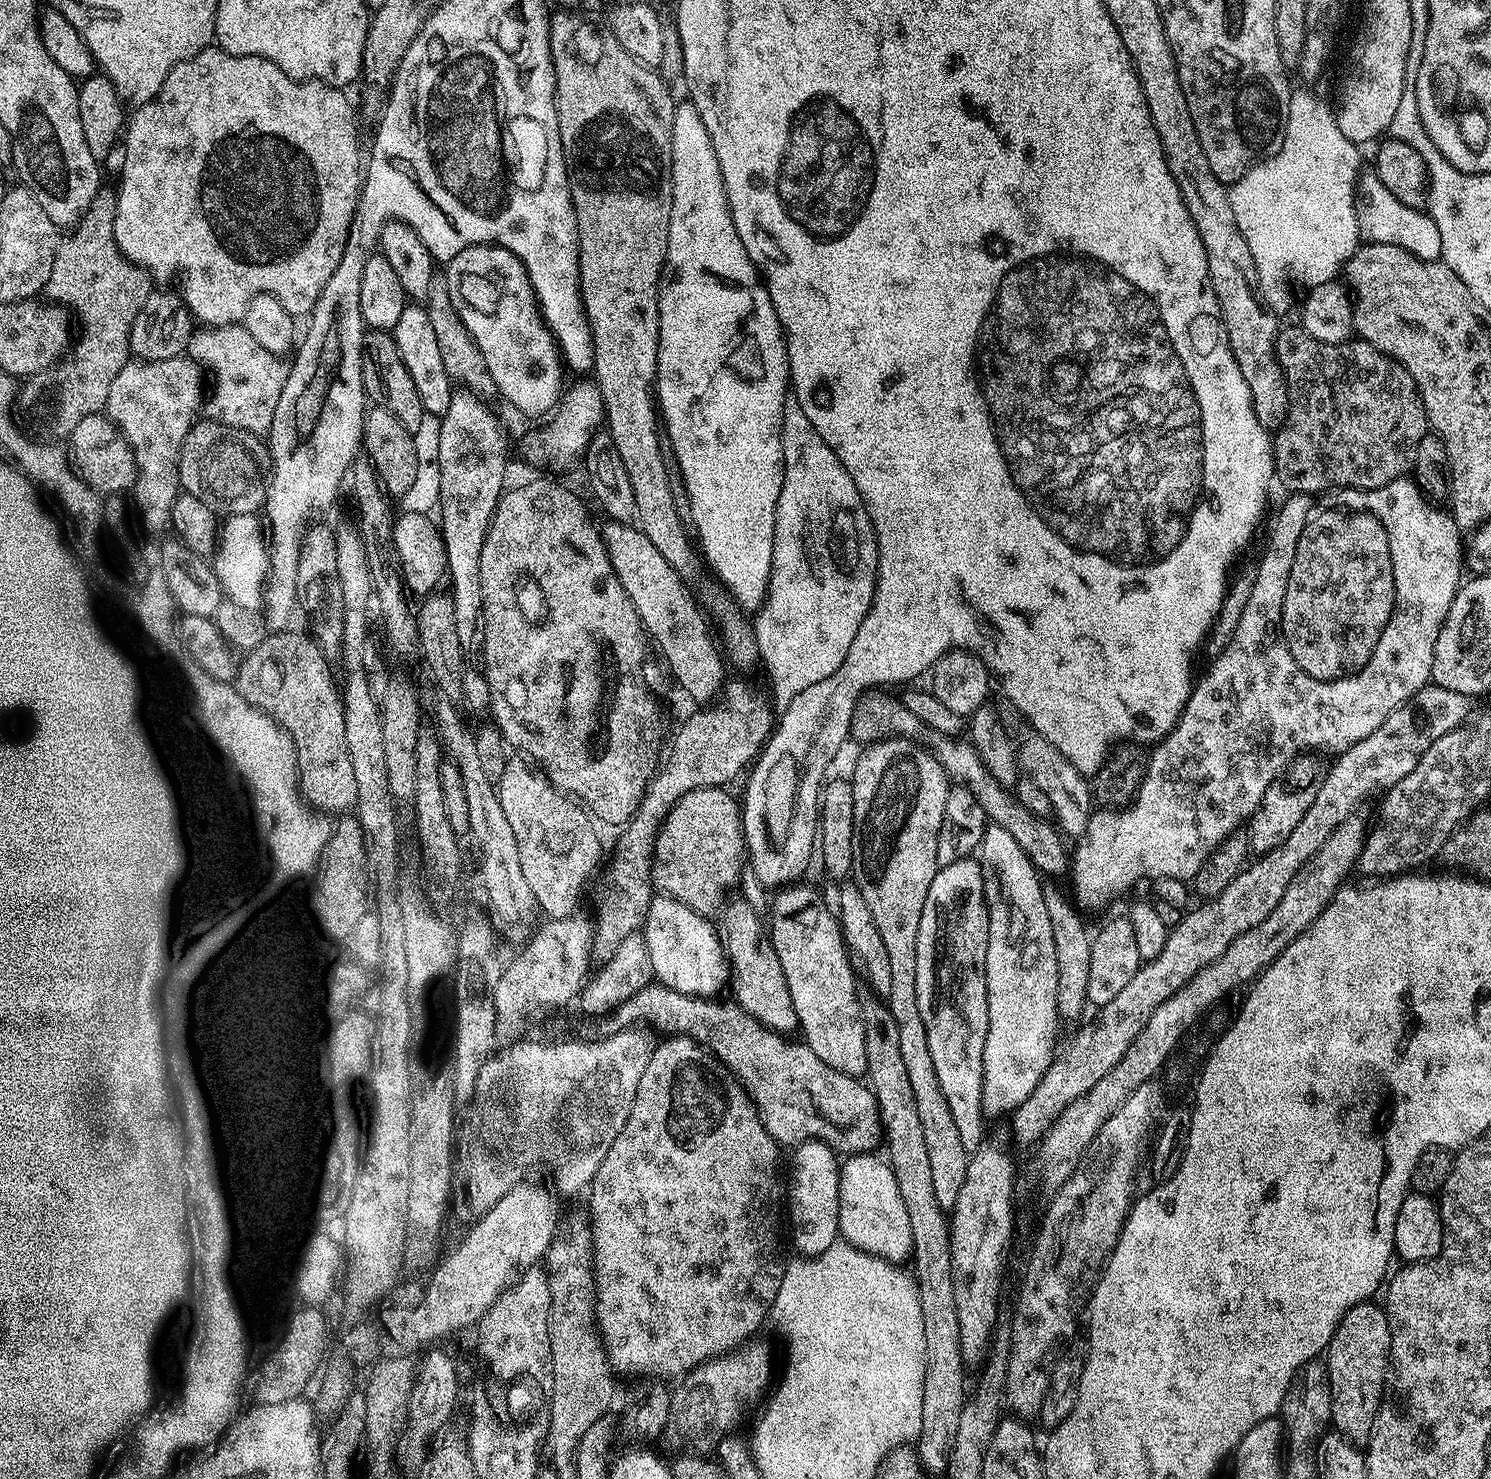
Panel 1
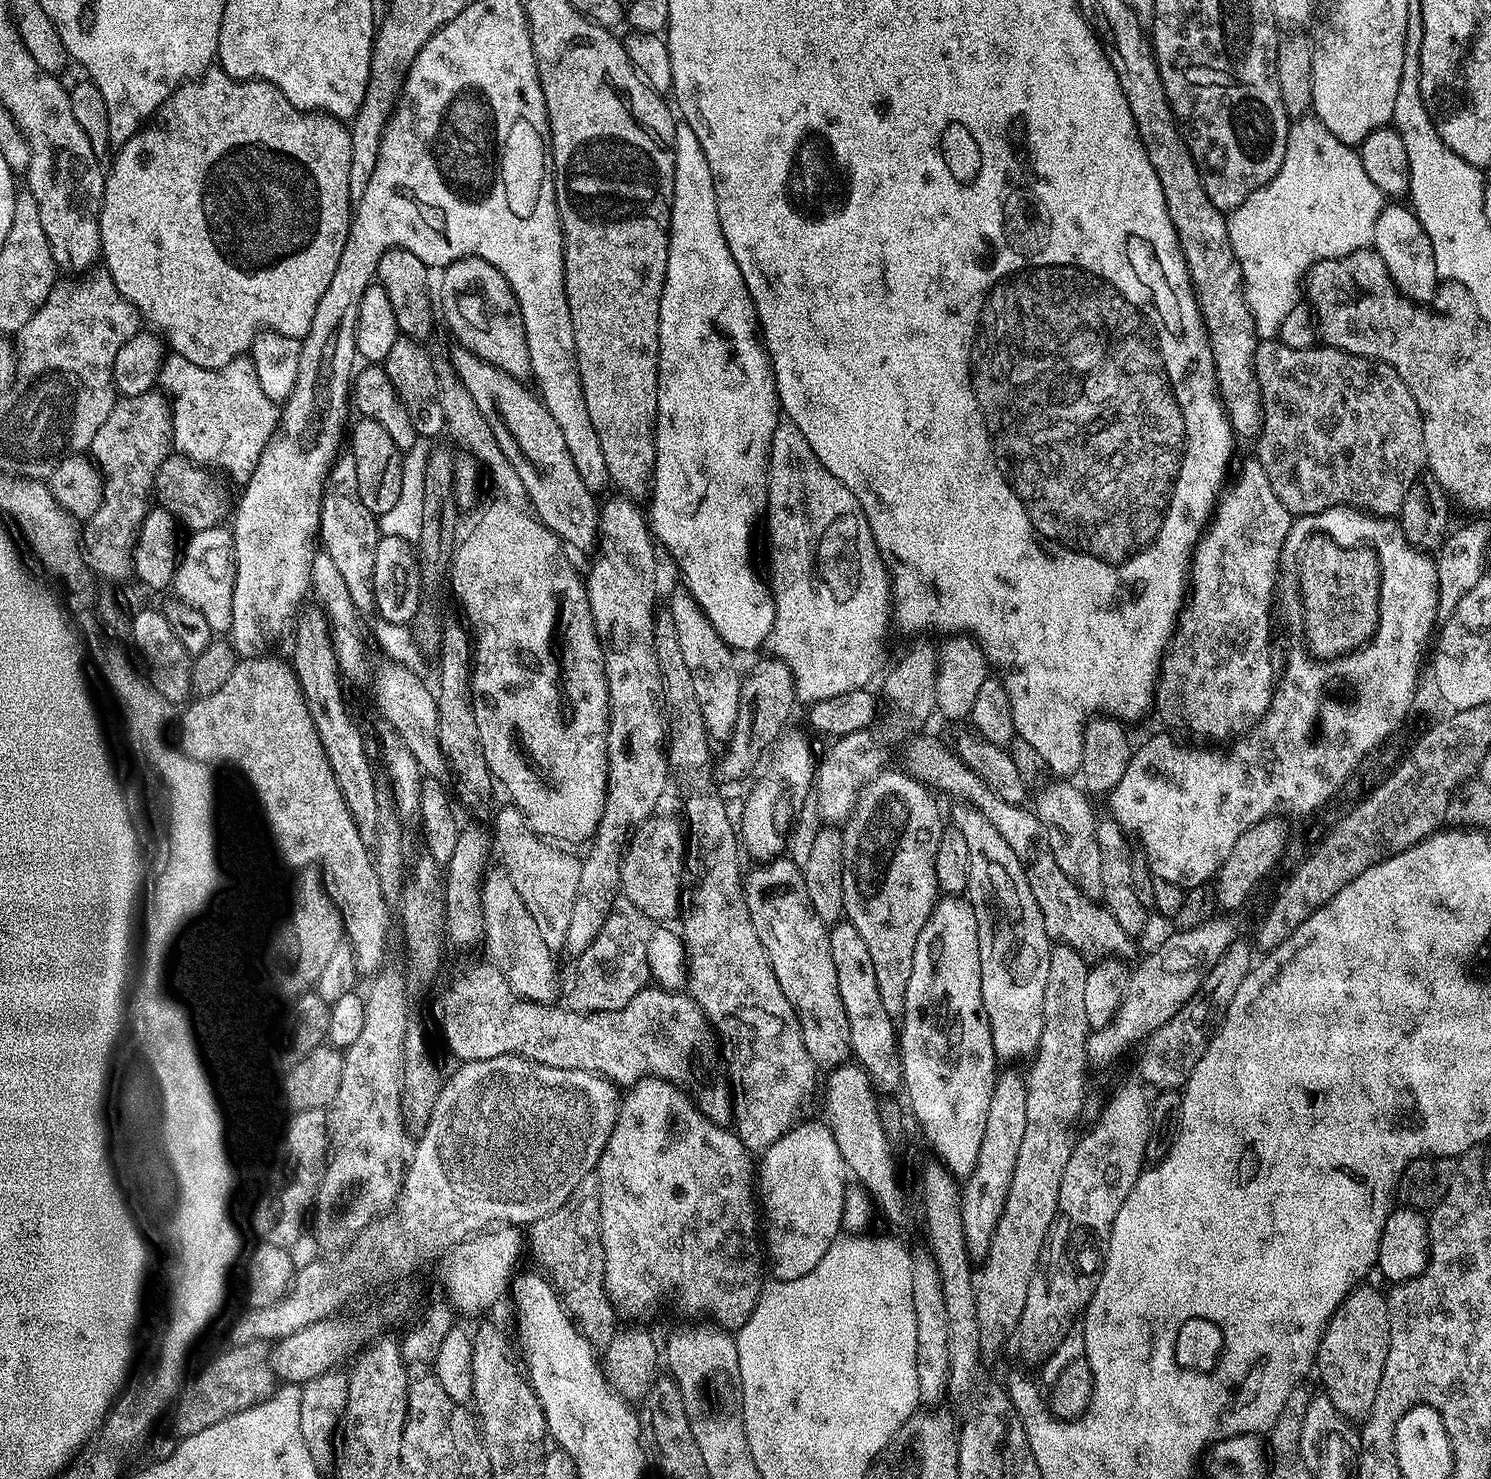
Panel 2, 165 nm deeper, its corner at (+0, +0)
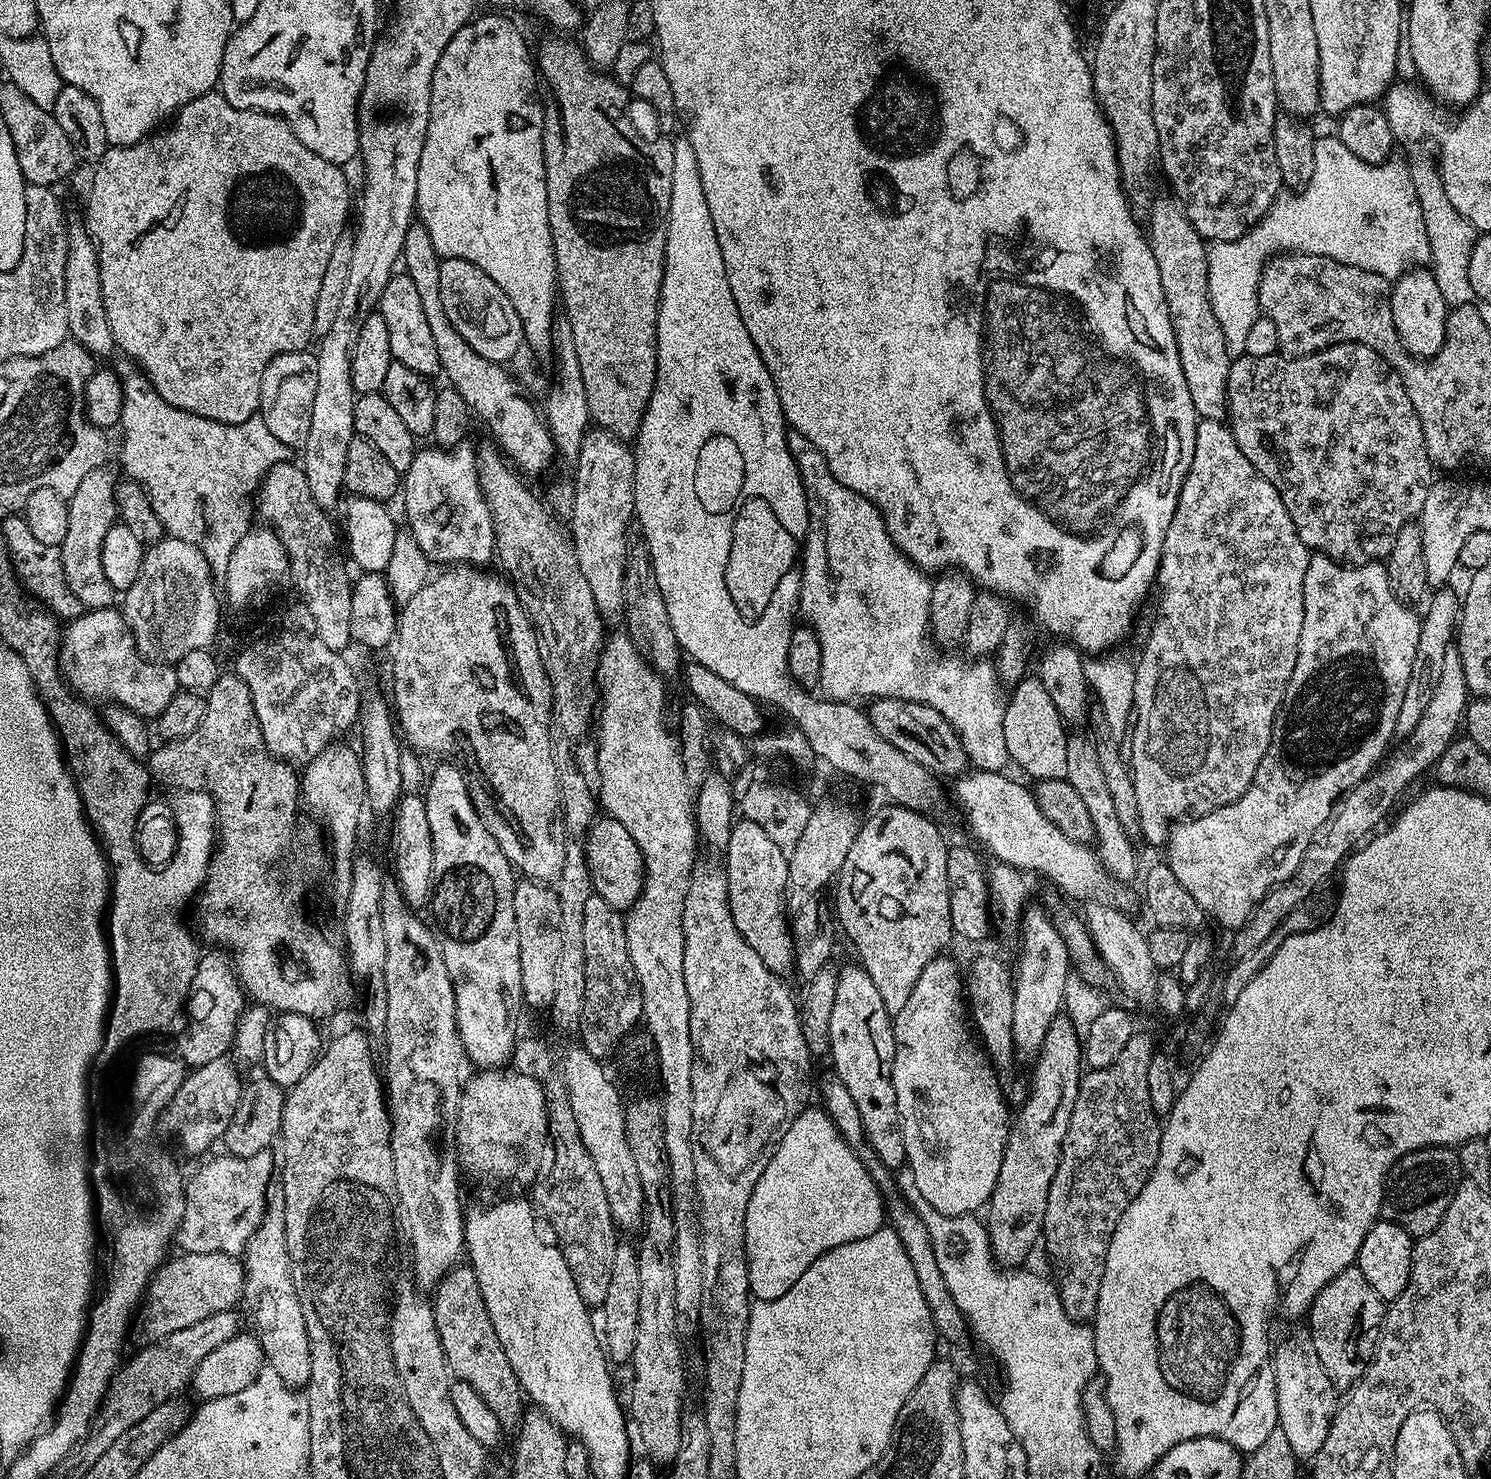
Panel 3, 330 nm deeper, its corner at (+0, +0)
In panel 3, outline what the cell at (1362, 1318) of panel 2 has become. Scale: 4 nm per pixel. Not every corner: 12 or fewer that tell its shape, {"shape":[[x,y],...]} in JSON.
{"shape":[[1358,1266],[1306,1313],[1318,1362],[1351,1389],[1376,1353],[1386,1302]]}

